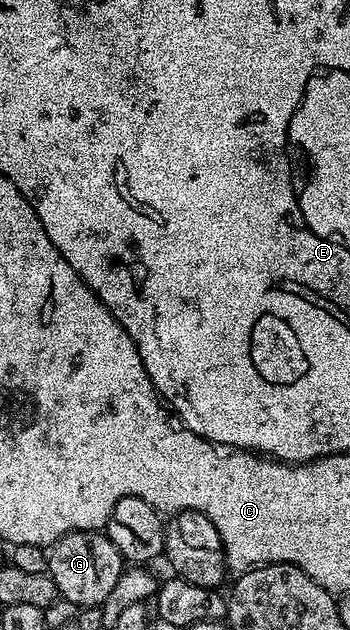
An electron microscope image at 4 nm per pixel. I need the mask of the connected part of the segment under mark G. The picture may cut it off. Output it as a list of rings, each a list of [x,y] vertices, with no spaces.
[[[71,531],[48,548],[49,570],[58,596],[82,607],[101,607],[123,570],[119,549],[101,531]]]

